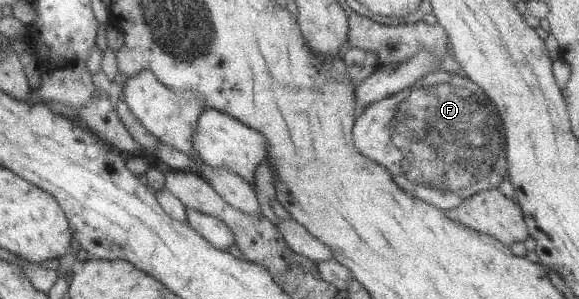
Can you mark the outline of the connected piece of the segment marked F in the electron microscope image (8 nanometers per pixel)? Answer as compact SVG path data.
M434 71L411 88L381 99L356 117L352 129L355 147L366 158L385 166L397 187L442 210L453 209L465 198L499 188L508 177L506 131L488 95L467 77Z

